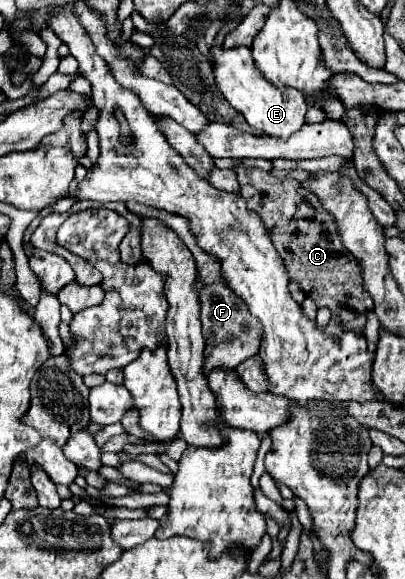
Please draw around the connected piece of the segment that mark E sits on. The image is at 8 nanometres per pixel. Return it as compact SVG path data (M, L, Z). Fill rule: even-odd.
M228 23L220 35L216 37L216 43L212 47L212 59L214 59L214 77L216 83L222 91L222 95L228 99L228 103L240 111L244 115L244 119L248 121L248 125L252 129L258 129L258 133L262 135L270 135L282 141L288 141L292 133L300 131L304 125L304 115L308 105L304 103L304 97L300 95L300 91L296 89L278 89L276 85L268 83L254 67L252 63L252 55L248 47L236 47L230 51L222 49L222 39L228 33L228 29L232 29L234 23Z

